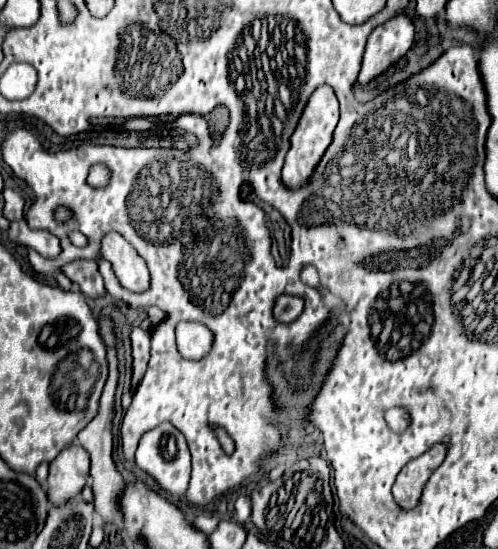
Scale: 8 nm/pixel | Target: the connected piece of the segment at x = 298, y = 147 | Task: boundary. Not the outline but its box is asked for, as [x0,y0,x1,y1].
[282,85,338,189]

